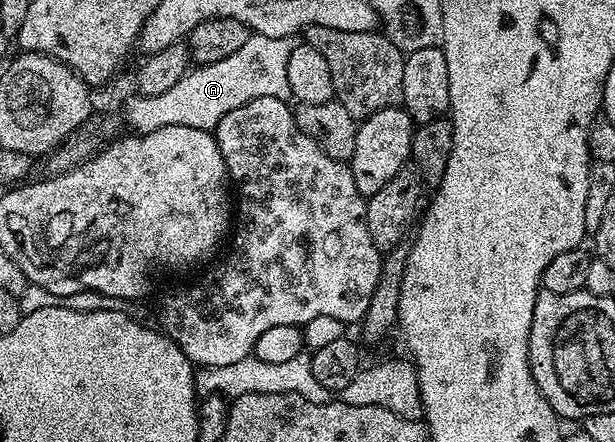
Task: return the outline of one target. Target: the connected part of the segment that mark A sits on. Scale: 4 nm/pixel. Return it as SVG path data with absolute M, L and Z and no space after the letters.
M251 34L248 42L235 50L229 58L220 62L191 67L176 82L176 86L164 90L164 94L144 96L135 94L126 100L122 112L135 133L151 132L160 126L196 126L205 132L211 131L224 118L240 106L256 98L291 99L288 86L288 54L292 54L295 41L289 36L268 38Z

